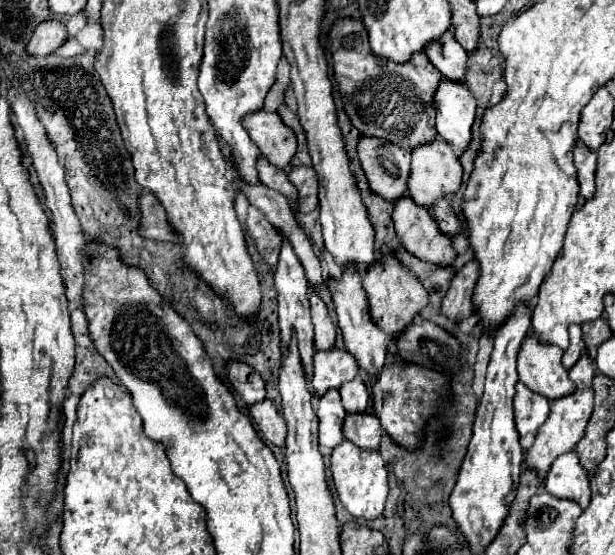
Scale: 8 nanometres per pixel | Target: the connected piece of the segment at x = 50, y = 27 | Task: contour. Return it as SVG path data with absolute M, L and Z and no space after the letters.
M43 21L33 31L25 51L31 55L49 55L67 39L67 31L59 21Z

